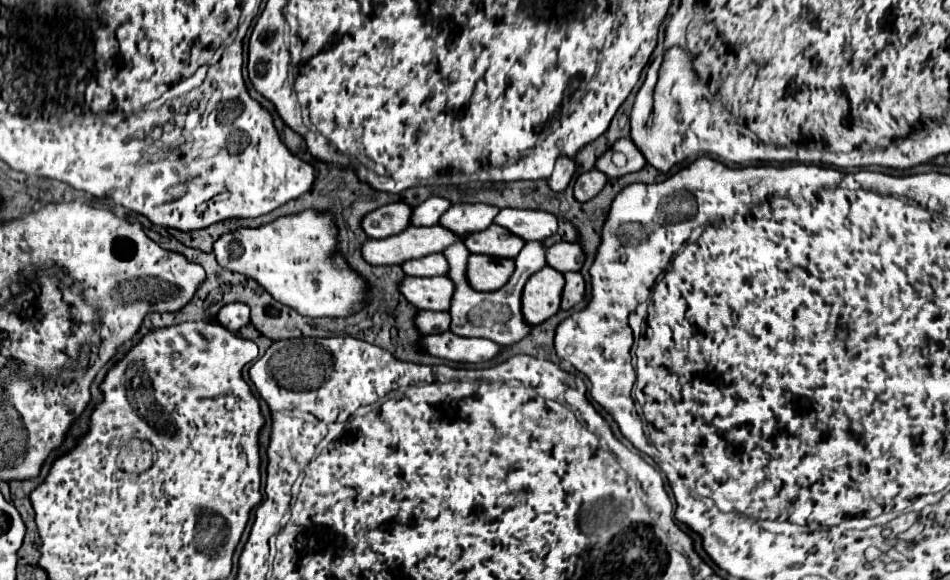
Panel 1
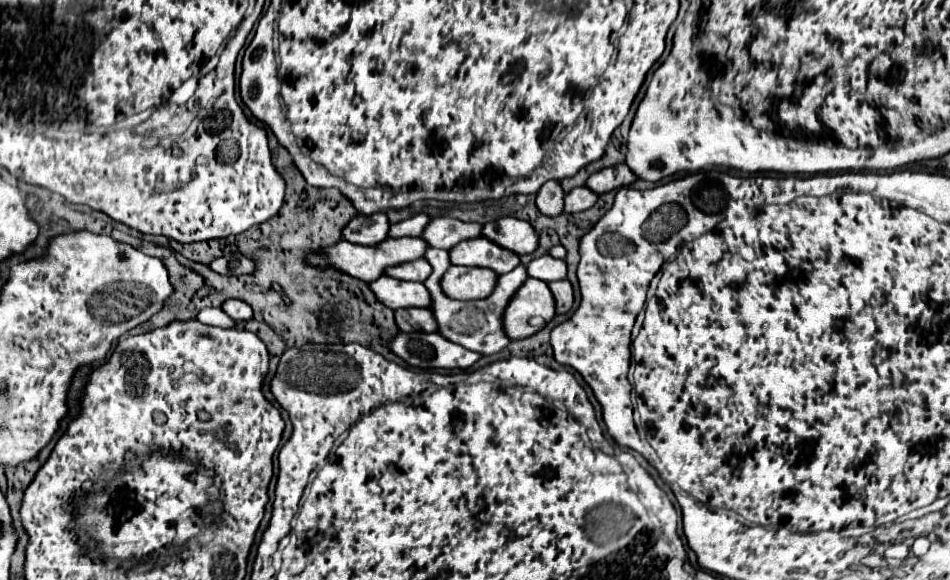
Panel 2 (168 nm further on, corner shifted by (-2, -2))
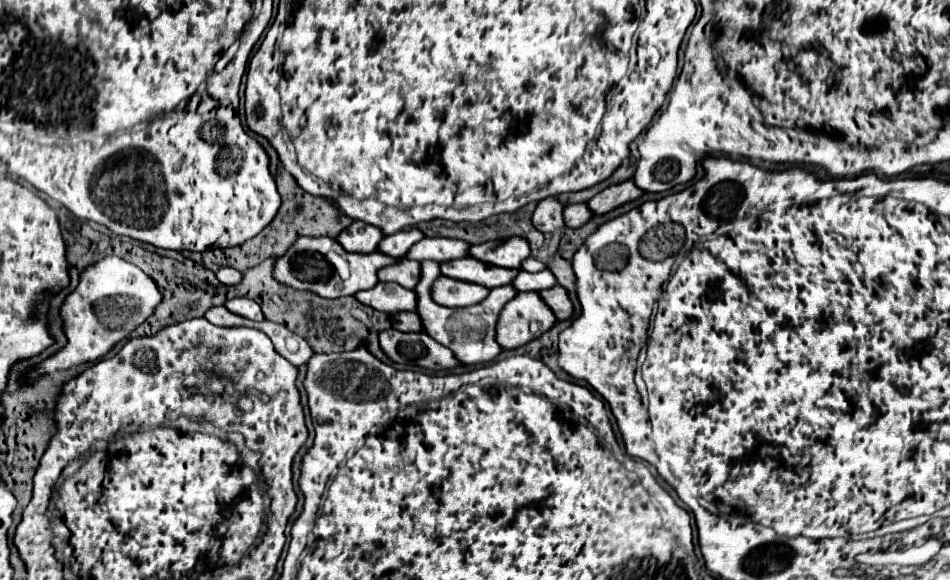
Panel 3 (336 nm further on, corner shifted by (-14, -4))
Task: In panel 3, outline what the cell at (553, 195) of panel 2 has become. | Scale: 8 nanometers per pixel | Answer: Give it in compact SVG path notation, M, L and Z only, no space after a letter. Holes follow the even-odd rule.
M545 198L537 204L533 218L533 226L543 234L553 234L555 230L563 228L563 204L557 198Z

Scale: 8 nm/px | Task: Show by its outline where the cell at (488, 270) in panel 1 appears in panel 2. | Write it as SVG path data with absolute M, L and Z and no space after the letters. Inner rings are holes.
M451 266L443 280L443 292L455 300L481 300L487 298L497 284L499 274L489 268L463 268Z

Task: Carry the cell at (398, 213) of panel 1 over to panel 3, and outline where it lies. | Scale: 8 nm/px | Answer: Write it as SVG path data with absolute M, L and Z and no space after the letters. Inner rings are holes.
M357 220L337 236L337 242L347 252L367 254L367 252L375 250L375 246L381 242L381 238L383 238L383 234L379 228L375 228L371 224L363 224Z

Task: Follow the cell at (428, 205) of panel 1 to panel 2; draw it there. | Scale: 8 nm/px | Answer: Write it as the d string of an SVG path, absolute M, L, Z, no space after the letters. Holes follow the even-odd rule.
M425 212L415 214L415 216L407 218L407 220L401 220L401 222L393 224L391 230L389 230L389 236L391 236L391 238L401 238L401 236L421 236L421 234L423 234L423 228L427 226L429 220L431 220L431 218L427 218Z

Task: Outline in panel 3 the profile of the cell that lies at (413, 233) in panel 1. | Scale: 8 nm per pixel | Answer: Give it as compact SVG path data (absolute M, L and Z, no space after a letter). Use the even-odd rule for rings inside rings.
M299 236L289 250L275 260L273 264L273 278L279 284L285 284L289 288L301 290L301 292L313 292L321 298L341 298L341 296L353 296L359 290L373 288L377 284L377 270L385 268L389 264L395 264L397 260L391 256L385 256L381 252L371 254L351 254L341 248L339 242L333 238L309 238Z

